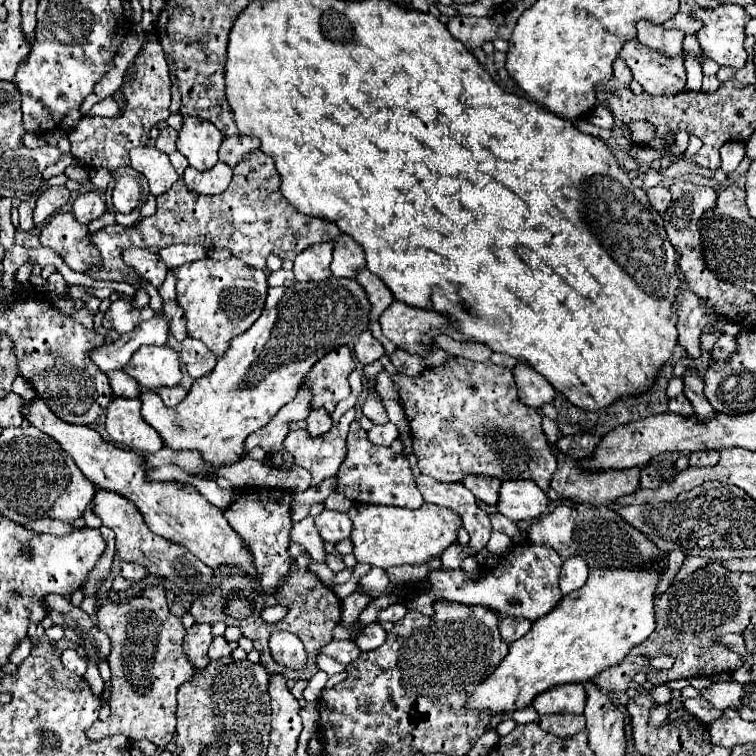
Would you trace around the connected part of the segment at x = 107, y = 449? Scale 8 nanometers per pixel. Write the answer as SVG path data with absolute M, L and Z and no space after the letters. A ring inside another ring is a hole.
M37 395L31 403L25 403L21 407L21 413L29 421L29 425L51 435L73 457L81 473L89 481L93 481L99 489L113 491L127 497L141 511L151 531L155 531L157 535L165 537L171 543L179 543L187 547L195 557L199 557L211 569L219 569L223 565L237 567L243 575L251 579L259 579L259 573L253 567L253 557L249 555L249 549L245 547L241 537L229 527L227 519L223 517L223 511L211 505L207 499L203 499L203 495L195 487L183 487L173 481L149 483L145 479L141 453L127 451L127 449L115 447L113 443L103 441L103 437L91 427L63 423L61 419L57 419L57 415L53 415L53 411L49 411L49 407Z

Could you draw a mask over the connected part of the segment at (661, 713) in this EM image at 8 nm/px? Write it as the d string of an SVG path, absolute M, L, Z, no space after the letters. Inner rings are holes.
M659 705L650 713L650 725L653 727L660 727L661 723L667 718L669 705Z

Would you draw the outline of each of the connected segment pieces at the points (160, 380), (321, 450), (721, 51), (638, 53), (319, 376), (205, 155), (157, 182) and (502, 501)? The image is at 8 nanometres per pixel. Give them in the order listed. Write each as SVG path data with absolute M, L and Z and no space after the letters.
M141 347L123 369L141 387L155 391L157 387L173 387L181 381L181 361L171 347Z
M355 409L343 413L337 425L319 437L311 437L309 431L291 431L283 447L293 455L295 463L311 473L311 487L319 485L323 479L335 477L339 465L345 457L345 439L351 421L355 419Z
M721 5L717 9L701 9L695 19L703 21L697 39L707 57L721 67L741 69L747 61L743 49L745 23L751 19L739 5Z
M637 39L625 43L619 55L629 65L633 79L639 81L647 93L677 95L685 89L685 55L667 57Z
M337 347L337 351L325 355L325 359L321 359L313 367L313 371L309 371L309 375L305 377L305 383L309 383L313 391L311 407L313 409L323 407L329 413L333 413L335 405L347 399L351 393L347 377L353 369L355 363L347 347Z
M187 117L177 137L177 151L187 157L189 167L207 171L217 163L217 151L223 141L221 131L199 117Z
M135 147L131 153L131 167L149 181L151 195L159 197L179 179L169 157L155 147Z
M505 481L499 491L497 511L511 521L533 521L547 513L547 495L529 481Z

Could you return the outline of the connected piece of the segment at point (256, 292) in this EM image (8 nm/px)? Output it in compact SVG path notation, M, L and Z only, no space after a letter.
M237 257L225 261L199 259L173 269L177 277L177 303L185 311L187 333L193 339L203 341L217 357L221 357L233 337L241 335L251 327L251 323L263 313L267 297L267 277L245 265Z

